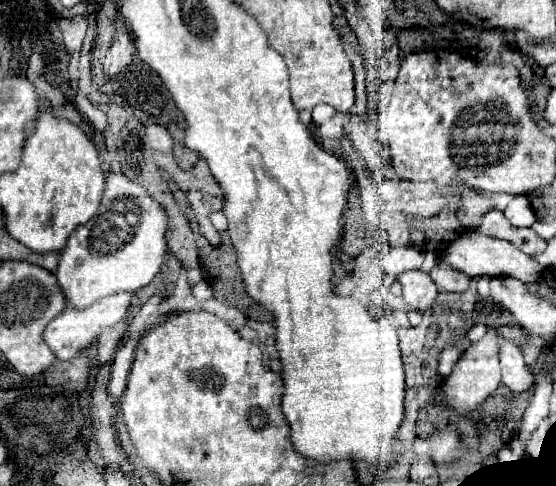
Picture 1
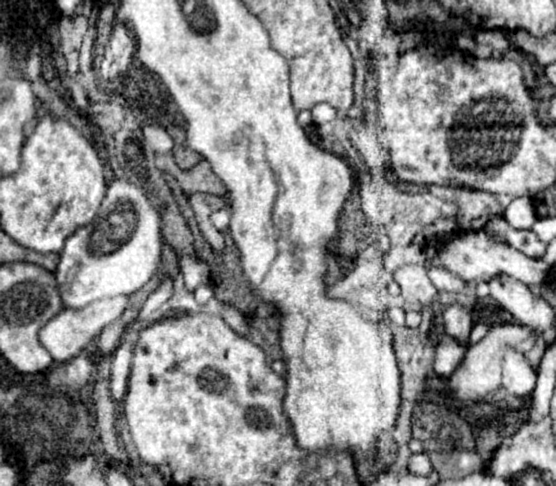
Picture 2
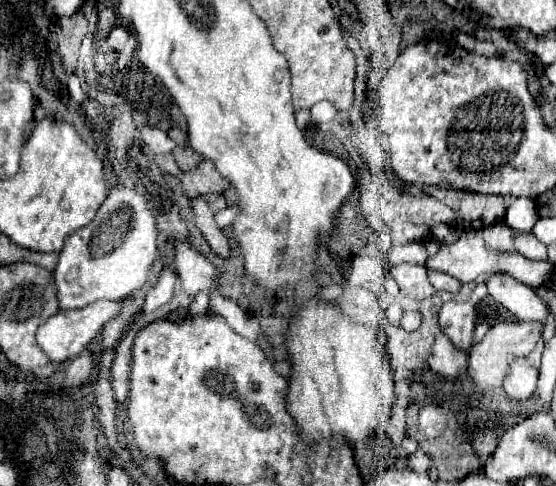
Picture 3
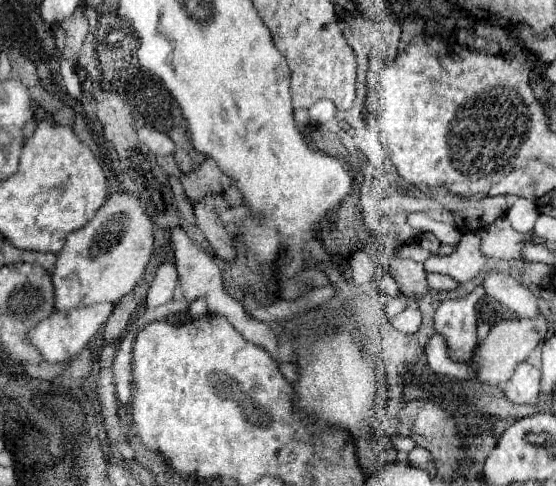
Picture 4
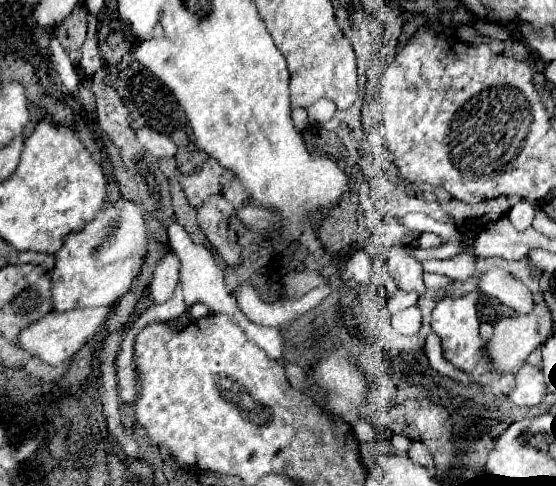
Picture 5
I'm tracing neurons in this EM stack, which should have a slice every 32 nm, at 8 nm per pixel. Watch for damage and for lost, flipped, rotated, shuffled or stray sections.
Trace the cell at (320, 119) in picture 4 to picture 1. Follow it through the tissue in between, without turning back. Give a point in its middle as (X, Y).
(322, 114)

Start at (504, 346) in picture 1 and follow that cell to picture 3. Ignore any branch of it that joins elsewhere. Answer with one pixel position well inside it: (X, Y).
(521, 383)

